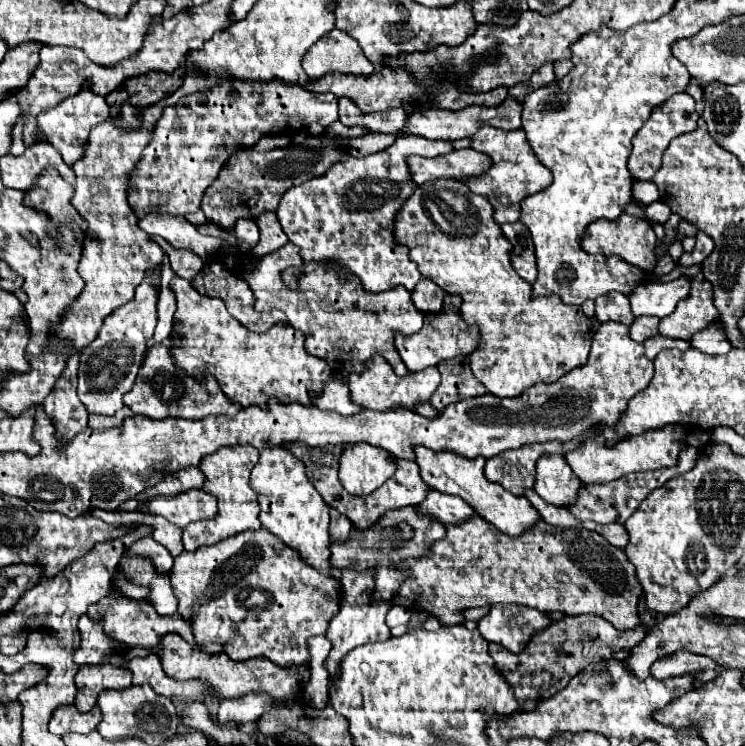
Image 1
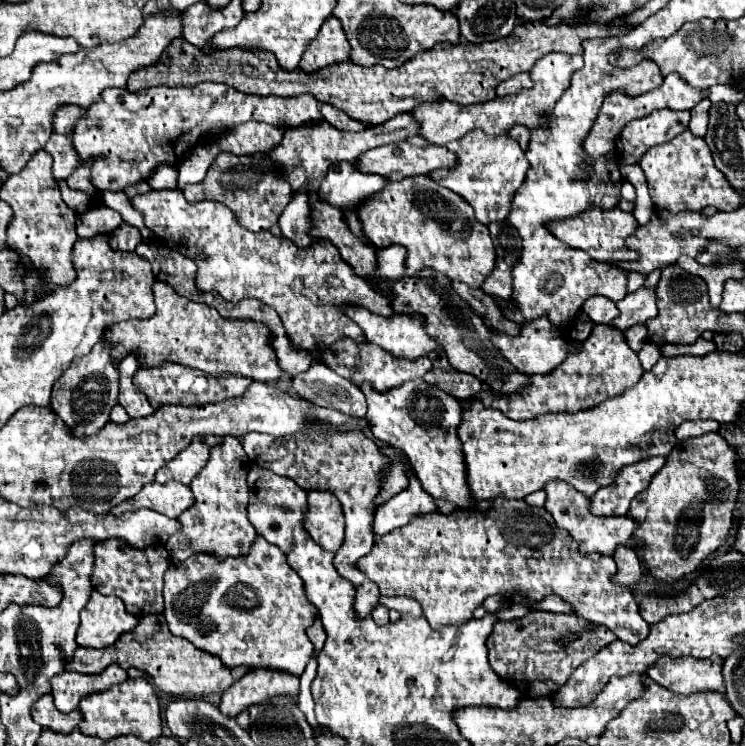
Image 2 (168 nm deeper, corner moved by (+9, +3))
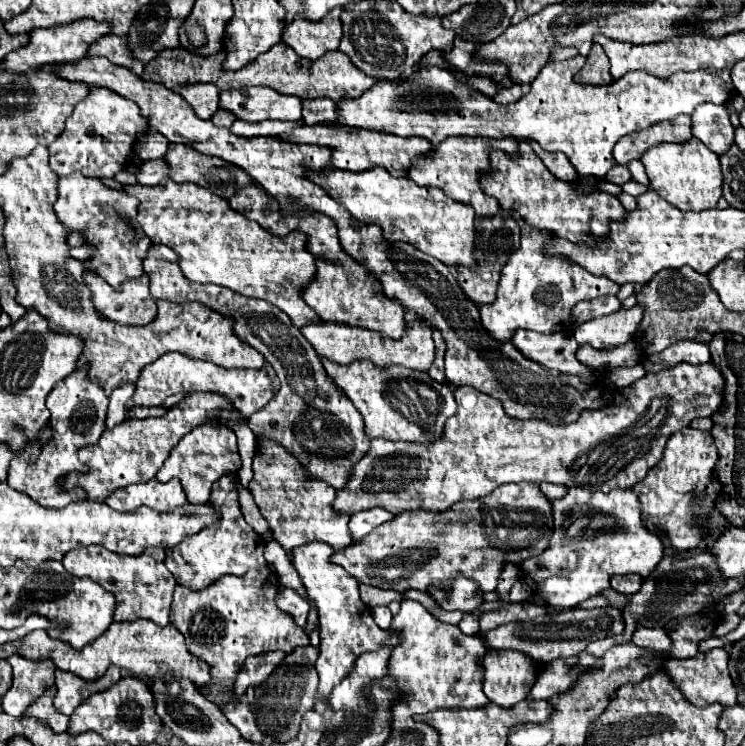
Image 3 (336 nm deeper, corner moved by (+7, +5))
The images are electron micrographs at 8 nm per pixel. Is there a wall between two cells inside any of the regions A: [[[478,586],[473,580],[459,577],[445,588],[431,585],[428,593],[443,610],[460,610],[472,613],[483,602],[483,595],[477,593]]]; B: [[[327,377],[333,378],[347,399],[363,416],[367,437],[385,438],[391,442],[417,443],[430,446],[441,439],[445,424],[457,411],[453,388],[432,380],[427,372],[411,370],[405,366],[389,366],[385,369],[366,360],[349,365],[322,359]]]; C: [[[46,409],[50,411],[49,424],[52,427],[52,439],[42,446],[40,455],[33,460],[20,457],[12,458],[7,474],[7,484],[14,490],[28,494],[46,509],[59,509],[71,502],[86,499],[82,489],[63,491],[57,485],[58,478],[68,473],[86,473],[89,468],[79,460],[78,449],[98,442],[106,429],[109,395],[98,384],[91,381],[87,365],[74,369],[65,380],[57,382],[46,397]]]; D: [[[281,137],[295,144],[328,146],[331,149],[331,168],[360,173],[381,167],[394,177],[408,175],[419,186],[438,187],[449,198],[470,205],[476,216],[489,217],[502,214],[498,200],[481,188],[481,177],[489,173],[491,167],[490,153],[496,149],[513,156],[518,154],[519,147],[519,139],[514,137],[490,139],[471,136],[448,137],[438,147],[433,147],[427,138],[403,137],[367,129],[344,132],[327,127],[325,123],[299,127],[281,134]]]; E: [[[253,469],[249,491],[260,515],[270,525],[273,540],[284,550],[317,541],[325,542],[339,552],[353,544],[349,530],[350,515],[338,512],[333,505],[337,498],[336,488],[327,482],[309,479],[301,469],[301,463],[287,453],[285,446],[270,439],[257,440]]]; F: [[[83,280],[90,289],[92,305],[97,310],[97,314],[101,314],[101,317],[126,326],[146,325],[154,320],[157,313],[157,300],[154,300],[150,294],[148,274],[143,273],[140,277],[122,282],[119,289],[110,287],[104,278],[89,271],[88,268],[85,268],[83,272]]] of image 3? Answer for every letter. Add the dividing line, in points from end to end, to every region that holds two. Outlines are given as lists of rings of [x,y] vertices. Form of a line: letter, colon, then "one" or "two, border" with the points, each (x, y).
A: one
B: one
C: one
D: two, border (433, 147), (430, 153), (419, 158), (411, 166), (408, 174)
E: one
F: one

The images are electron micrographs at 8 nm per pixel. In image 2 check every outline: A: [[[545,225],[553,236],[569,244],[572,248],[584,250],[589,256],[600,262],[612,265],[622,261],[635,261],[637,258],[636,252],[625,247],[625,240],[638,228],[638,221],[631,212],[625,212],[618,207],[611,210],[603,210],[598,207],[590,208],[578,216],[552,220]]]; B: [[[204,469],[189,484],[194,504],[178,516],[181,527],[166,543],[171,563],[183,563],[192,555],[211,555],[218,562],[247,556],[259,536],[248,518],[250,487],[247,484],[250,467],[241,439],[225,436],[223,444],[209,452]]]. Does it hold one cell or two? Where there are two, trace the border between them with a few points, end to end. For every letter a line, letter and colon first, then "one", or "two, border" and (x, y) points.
A: one
B: one

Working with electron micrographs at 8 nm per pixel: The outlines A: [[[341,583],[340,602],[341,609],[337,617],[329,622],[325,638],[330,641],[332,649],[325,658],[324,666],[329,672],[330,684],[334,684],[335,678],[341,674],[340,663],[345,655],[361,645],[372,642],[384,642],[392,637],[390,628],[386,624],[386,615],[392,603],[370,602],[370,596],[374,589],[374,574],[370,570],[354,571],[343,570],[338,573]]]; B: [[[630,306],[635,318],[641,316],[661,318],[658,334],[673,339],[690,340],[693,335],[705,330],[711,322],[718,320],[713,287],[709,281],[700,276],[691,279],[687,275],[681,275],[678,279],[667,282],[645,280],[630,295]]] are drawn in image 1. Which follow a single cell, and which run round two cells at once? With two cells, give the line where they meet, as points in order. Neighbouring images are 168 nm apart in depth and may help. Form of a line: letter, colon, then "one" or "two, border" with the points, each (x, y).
A: one
B: two, border (694, 279), (688, 294), (667, 316), (661, 318)

